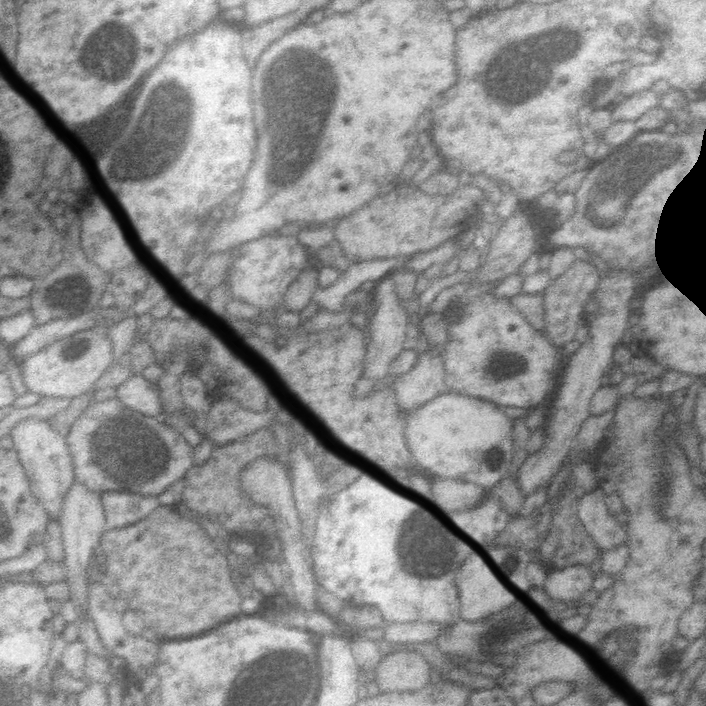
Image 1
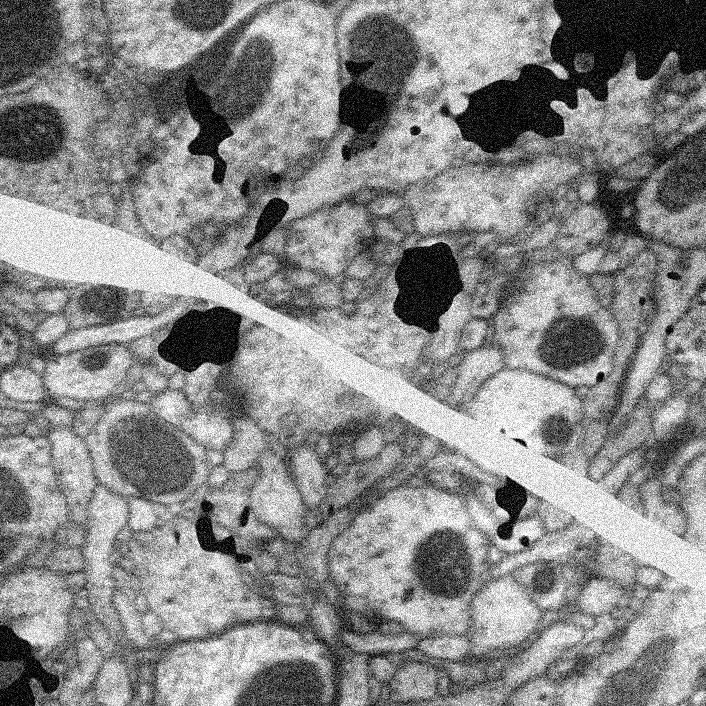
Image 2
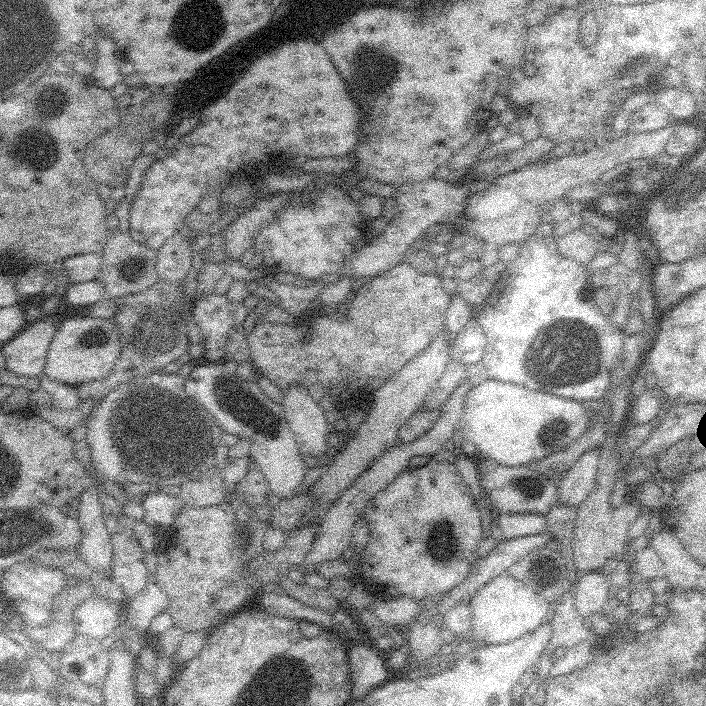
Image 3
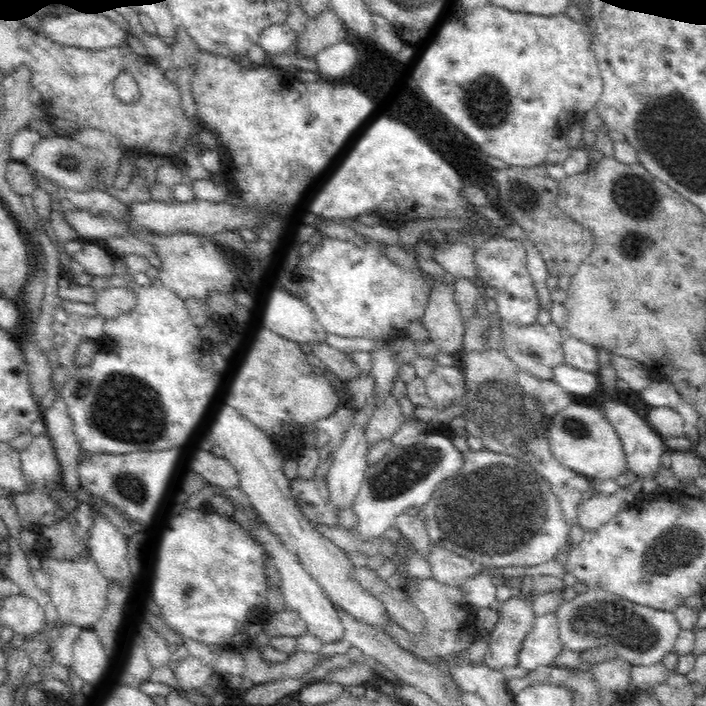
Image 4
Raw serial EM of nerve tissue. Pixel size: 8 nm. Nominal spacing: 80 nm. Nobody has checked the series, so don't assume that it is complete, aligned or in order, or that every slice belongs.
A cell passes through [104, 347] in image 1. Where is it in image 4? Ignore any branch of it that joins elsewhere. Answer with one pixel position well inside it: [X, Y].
[581, 438]

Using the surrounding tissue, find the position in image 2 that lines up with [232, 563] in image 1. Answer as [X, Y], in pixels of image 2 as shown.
[248, 574]

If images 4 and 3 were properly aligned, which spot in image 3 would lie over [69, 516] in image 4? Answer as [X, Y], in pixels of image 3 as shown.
[613, 463]

